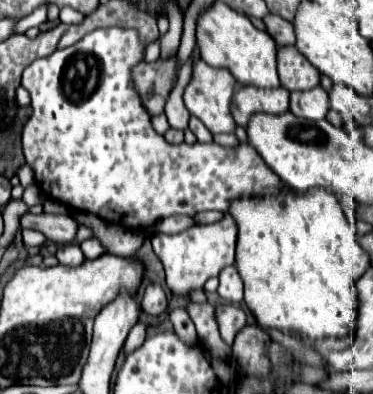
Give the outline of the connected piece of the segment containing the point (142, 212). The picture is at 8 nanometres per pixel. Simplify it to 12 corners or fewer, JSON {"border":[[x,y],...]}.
{"border":[[136,29],[22,75],[40,191],[130,229],[288,187],[250,145],[170,145]]}

